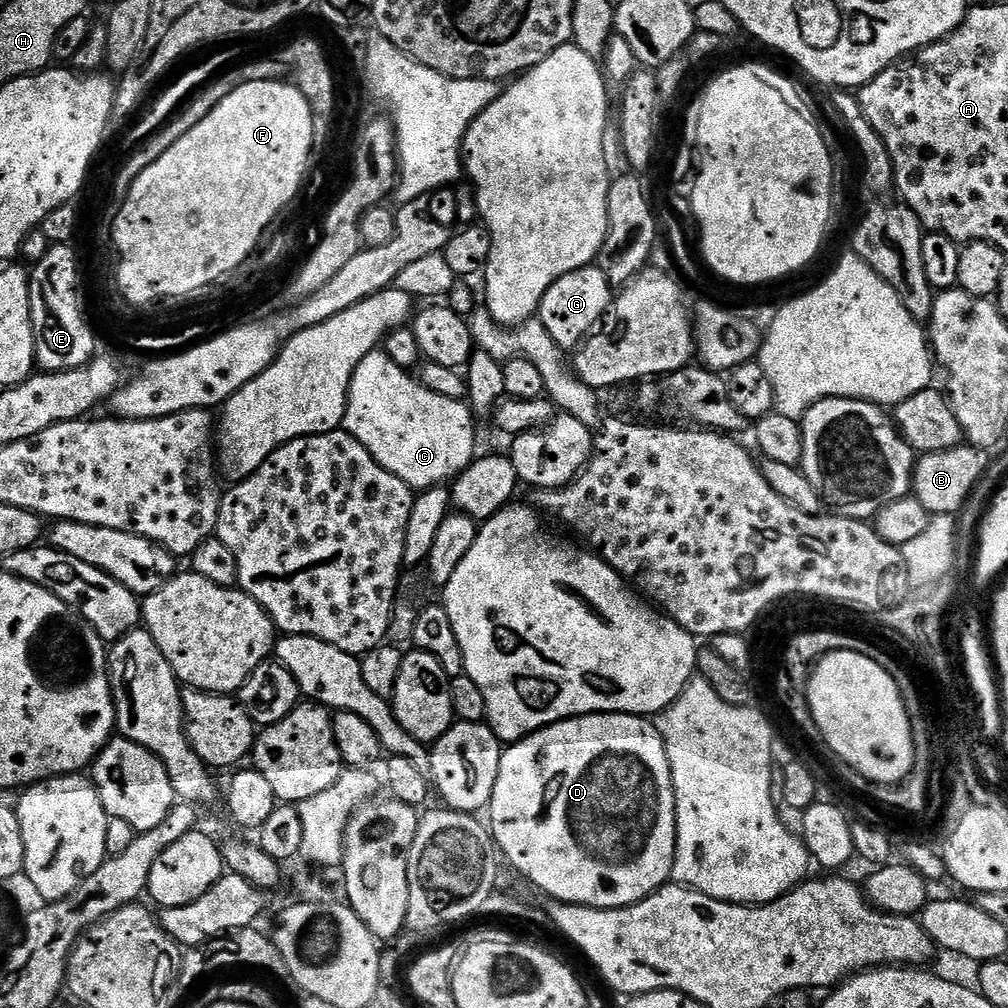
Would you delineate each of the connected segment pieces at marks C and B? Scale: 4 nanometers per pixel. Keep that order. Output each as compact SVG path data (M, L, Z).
M377 350L366 354L352 375L342 425L390 474L414 490L438 488L456 479L477 455L476 424L464 400L434 394L409 369Z
M962 442L957 448L923 453L916 461L916 468L912 472L912 491L922 506L932 516L955 517L963 513L964 504L970 494L978 486L983 476L988 475L990 456L983 448L973 448L971 444Z

